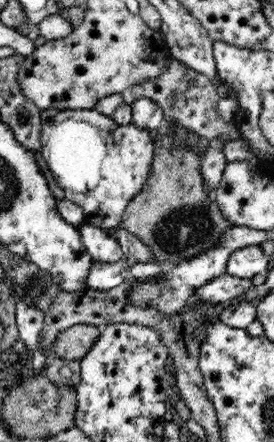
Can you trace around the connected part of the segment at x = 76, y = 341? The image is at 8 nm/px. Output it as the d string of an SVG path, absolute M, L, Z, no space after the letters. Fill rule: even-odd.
M76 324L62 330L52 347L57 357L80 362L99 337L95 325Z

